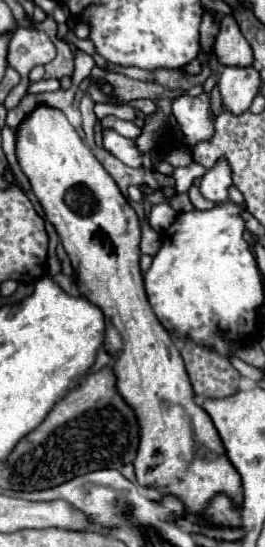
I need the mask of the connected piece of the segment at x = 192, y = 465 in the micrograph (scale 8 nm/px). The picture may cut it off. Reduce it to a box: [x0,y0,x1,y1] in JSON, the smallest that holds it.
[17,108,243,514]

